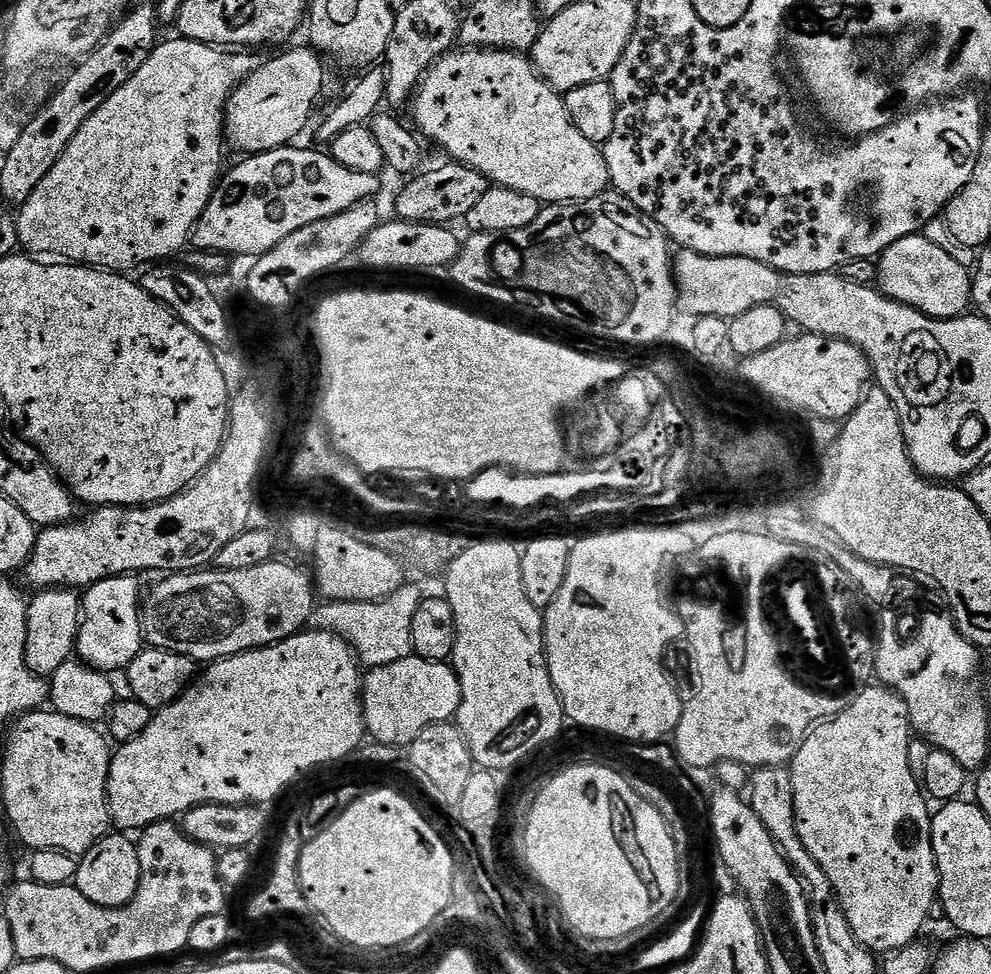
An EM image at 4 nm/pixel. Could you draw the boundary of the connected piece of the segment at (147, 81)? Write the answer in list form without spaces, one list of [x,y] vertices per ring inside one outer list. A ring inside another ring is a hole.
[[[175,39],[168,40],[165,44],[164,41],[157,43],[145,64],[138,70],[138,74],[130,77],[122,87],[114,90],[114,94],[110,94],[110,98],[106,98],[106,102],[102,102],[100,109],[78,130],[78,134],[74,134],[62,158],[54,162],[50,174],[46,174],[46,178],[38,182],[38,190],[34,190],[34,194],[30,194],[30,198],[26,198],[26,202],[19,205],[16,229],[20,239],[19,247],[25,253],[49,252],[52,255],[49,257],[59,258],[64,262],[128,274],[131,273],[131,268],[143,269],[145,266],[167,261],[169,259],[167,256],[172,256],[175,252],[185,251],[186,245],[192,239],[192,231],[196,229],[198,218],[206,210],[226,168],[226,163],[224,164],[224,148],[226,149],[224,118],[228,99],[231,98],[234,89],[258,67],[258,60],[255,60],[252,57],[255,55],[248,50],[225,50],[220,46],[199,44],[196,40]]]

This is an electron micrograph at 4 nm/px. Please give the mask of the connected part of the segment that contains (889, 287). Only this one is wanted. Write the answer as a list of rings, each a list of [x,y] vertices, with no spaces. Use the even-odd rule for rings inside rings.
[[[927,235],[907,236],[891,244],[878,257],[878,288],[891,300],[916,308],[922,315],[934,320],[953,320],[955,316],[965,315],[972,304],[972,276],[965,265],[959,264],[942,246],[930,242]]]

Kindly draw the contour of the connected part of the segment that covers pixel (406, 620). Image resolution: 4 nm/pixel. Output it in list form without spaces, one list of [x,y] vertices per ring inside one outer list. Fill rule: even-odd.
[[[405,582],[394,594],[374,602],[324,602],[313,611],[313,629],[334,632],[350,645],[361,665],[369,669],[381,668],[390,662],[413,655],[410,622],[418,610],[422,595],[414,583]]]

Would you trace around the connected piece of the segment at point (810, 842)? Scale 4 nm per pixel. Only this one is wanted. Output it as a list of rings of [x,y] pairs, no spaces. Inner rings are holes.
[[[875,686],[876,688],[864,688],[853,695],[851,702],[846,706],[846,710],[842,710],[829,719],[820,721],[811,732],[808,733],[808,736],[802,742],[802,746],[796,751],[796,756],[790,762],[790,771],[792,774],[792,793],[794,794],[794,810],[796,811],[796,829],[798,834],[802,838],[804,843],[804,848],[810,850],[810,854],[814,858],[814,862],[818,862],[818,866],[822,866],[822,870],[826,870],[826,878],[830,878],[832,883],[832,890],[835,896],[835,899],[838,901],[840,909],[846,914],[846,922],[850,922],[850,930],[854,930],[854,938],[858,938],[858,942],[862,942],[866,947],[871,948],[873,953],[876,954],[891,954],[904,948],[908,944],[913,943],[917,939],[916,936],[924,928],[924,923],[928,920],[928,915],[932,912],[932,904],[937,903],[938,893],[940,890],[940,875],[938,874],[938,866],[936,865],[936,859],[934,858],[934,846],[932,845],[932,817],[933,813],[928,812],[929,801],[926,799],[925,793],[922,791],[921,781],[917,778],[916,775],[910,770],[910,762],[913,759],[914,752],[912,752],[912,740],[914,741],[914,729],[912,727],[912,722],[908,718],[908,707],[903,698],[898,695],[898,693],[892,691],[891,688],[887,686]]]

